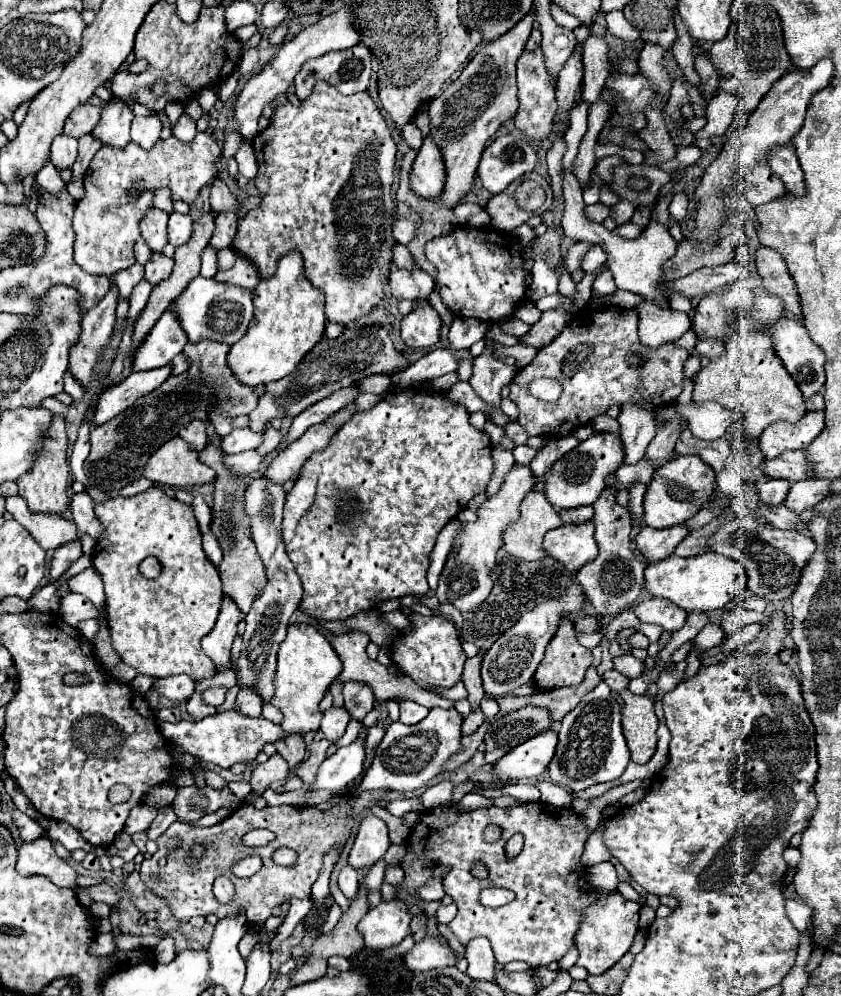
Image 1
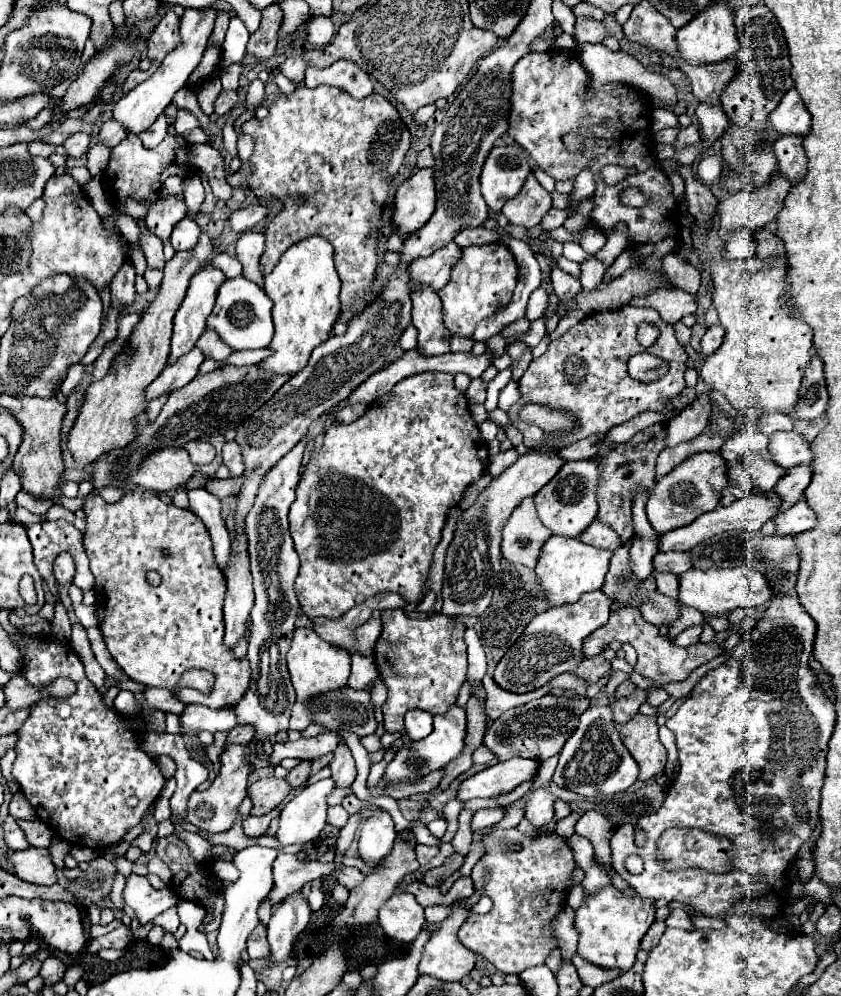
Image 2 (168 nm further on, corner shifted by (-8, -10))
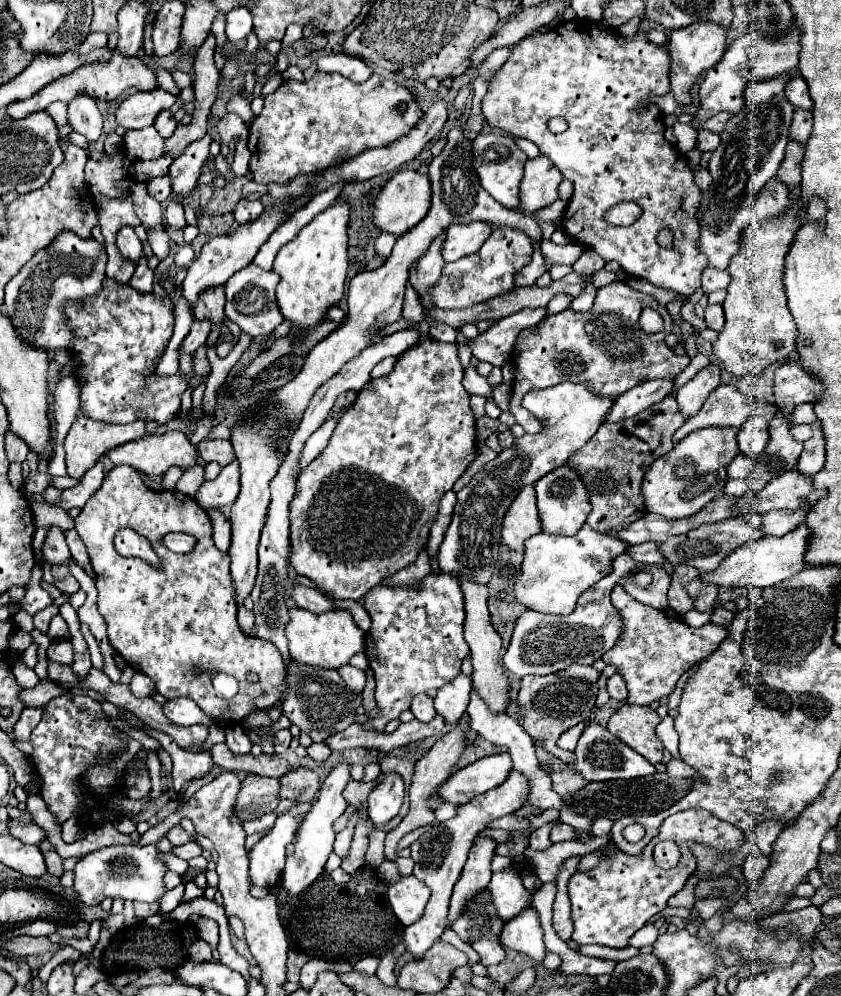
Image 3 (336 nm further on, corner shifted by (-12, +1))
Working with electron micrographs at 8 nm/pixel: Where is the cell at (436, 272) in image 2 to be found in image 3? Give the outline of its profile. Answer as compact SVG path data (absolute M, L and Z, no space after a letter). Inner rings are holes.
M488 222L454 224L454 226L448 226L446 234L448 238L444 244L444 260L456 262L462 256L478 252L484 240L492 234L492 226Z

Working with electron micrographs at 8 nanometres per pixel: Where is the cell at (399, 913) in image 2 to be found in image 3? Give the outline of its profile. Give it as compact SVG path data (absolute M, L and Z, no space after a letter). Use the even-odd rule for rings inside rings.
M404 876L388 888L388 902L404 926L410 926L424 914L428 898L428 886L414 876Z

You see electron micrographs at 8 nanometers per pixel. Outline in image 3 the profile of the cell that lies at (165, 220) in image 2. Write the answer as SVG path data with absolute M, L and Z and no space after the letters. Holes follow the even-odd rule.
M206 134L204 138L192 142L180 156L174 158L170 166L170 178L172 178L172 190L180 196L186 196L198 182L200 170L208 160L208 148L212 144L212 136Z

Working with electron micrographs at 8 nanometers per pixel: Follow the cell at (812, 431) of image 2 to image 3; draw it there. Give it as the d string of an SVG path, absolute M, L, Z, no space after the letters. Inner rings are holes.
M796 424L796 426L792 426L790 430L792 430L792 436L794 436L798 442L806 442L806 440L812 436L812 430L814 430L814 426Z

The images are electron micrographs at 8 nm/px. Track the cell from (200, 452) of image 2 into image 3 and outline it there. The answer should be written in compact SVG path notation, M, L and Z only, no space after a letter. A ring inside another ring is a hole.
M204 440L198 444L198 452L206 462L218 462L220 466L226 466L234 460L234 450L230 440Z

